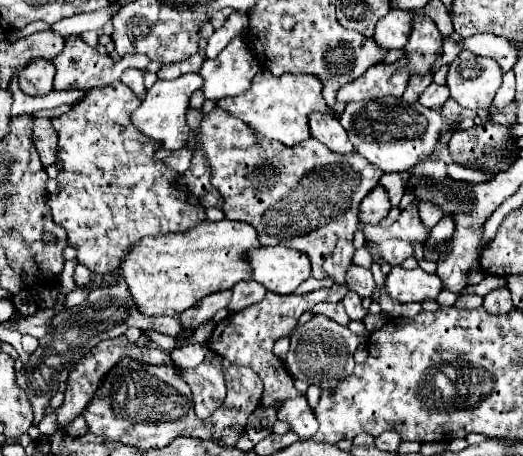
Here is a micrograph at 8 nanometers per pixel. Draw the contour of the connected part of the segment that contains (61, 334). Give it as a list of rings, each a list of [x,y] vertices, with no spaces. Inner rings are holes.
[[[120,277],[116,285],[110,287],[94,287],[90,295],[72,309],[60,309],[56,311],[52,319],[52,327],[48,333],[40,339],[40,347],[30,355],[28,363],[22,367],[22,371],[16,373],[16,385],[26,391],[32,407],[34,407],[34,423],[38,423],[44,417],[44,407],[52,399],[52,395],[58,391],[62,383],[68,381],[70,369],[102,339],[112,339],[122,335],[128,327],[138,327],[142,331],[156,331],[164,335],[178,335],[182,331],[180,321],[176,317],[146,317],[138,311],[128,287],[124,285],[124,279]]]

